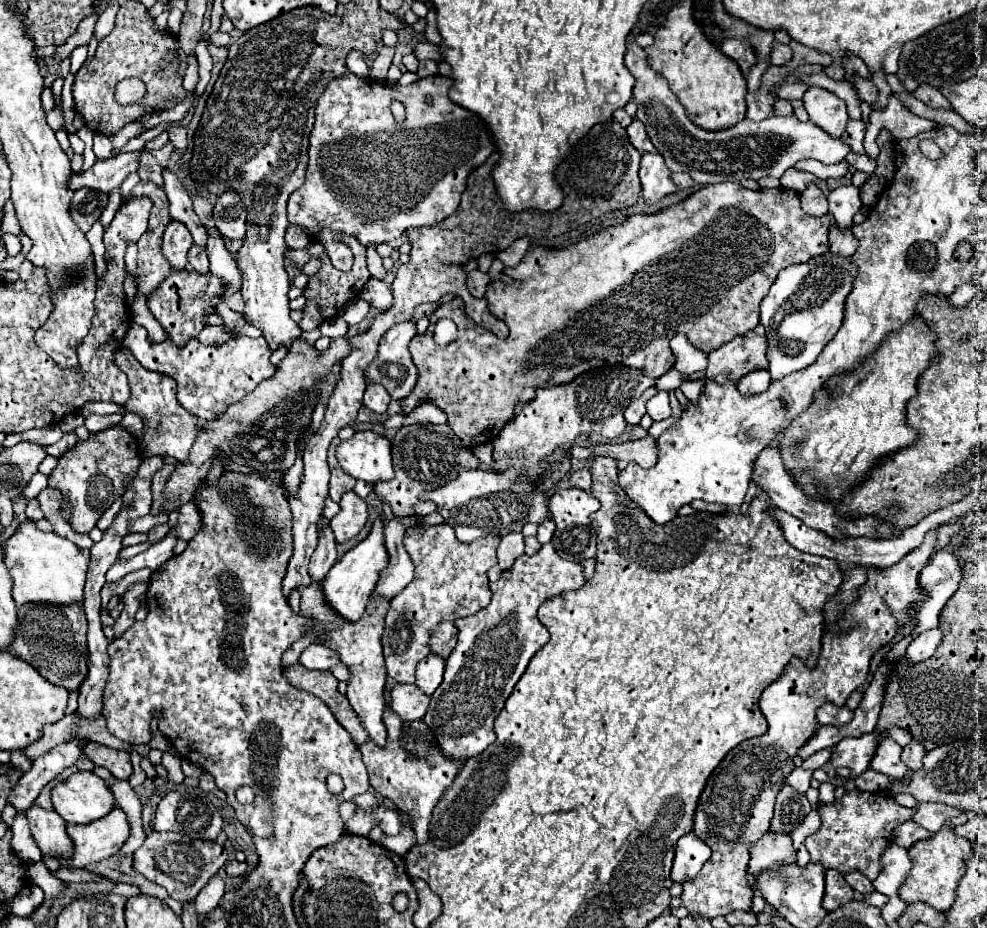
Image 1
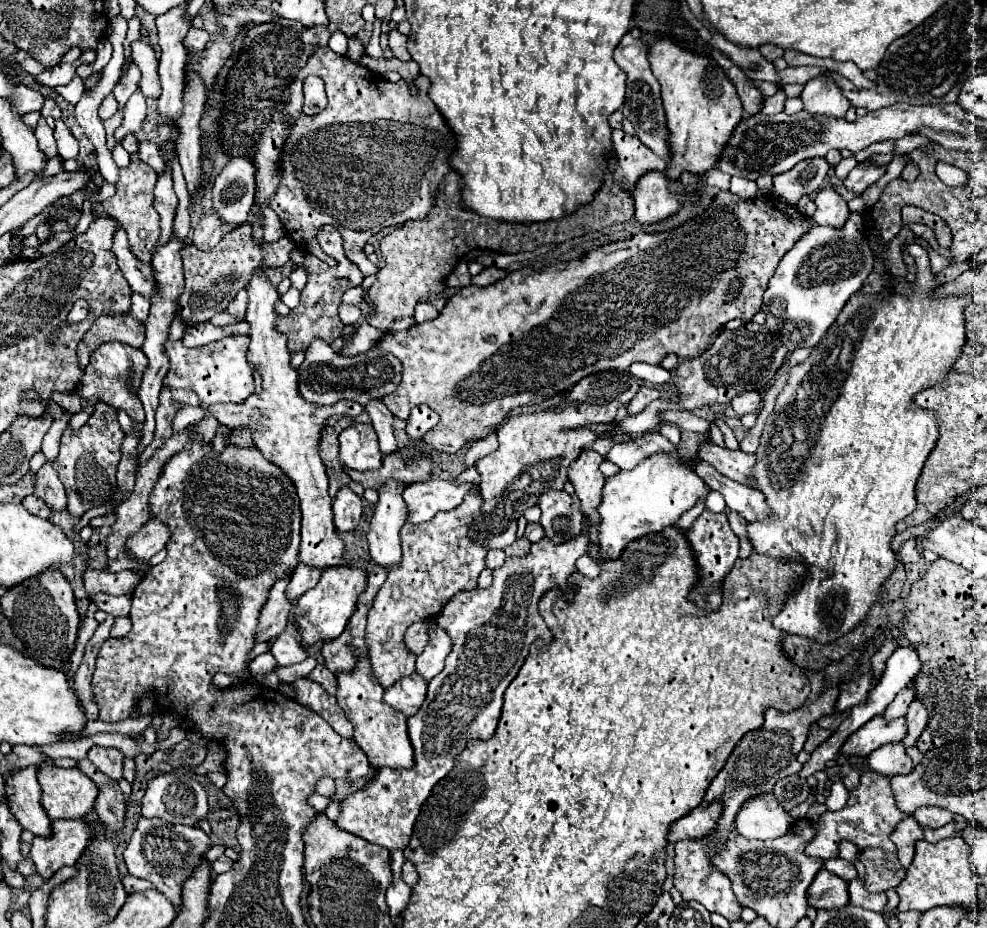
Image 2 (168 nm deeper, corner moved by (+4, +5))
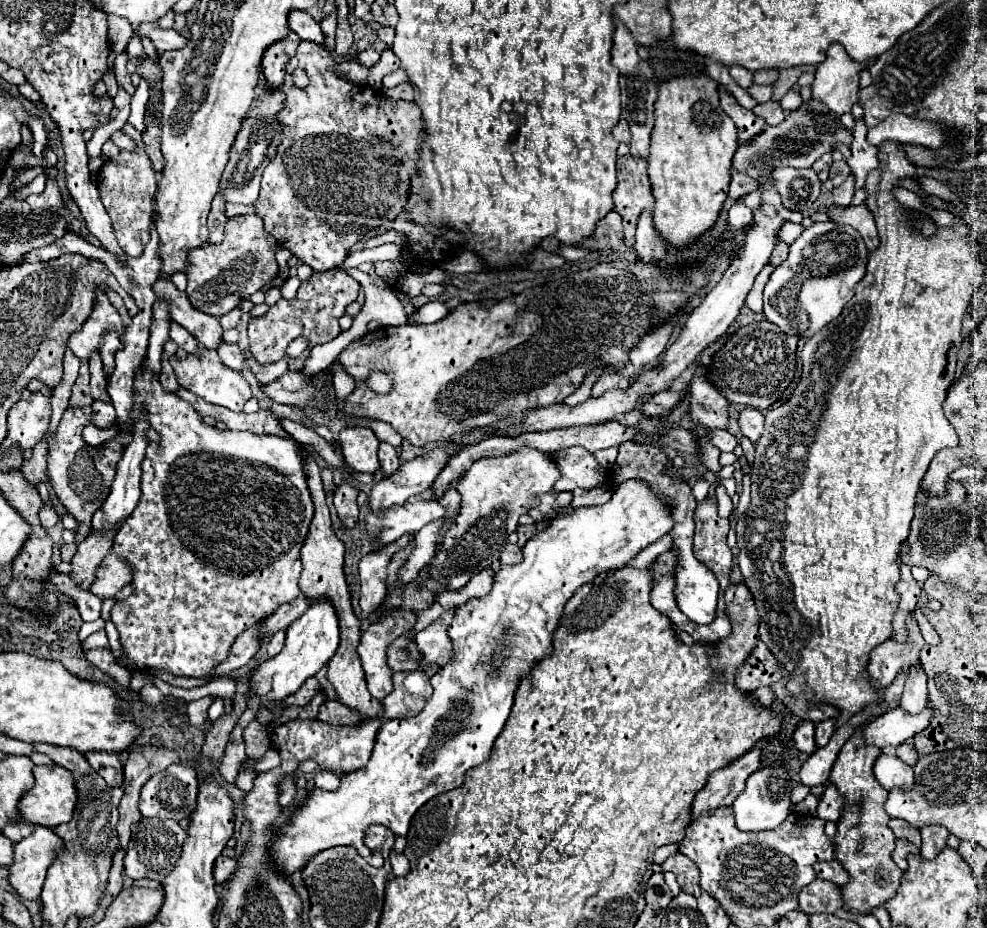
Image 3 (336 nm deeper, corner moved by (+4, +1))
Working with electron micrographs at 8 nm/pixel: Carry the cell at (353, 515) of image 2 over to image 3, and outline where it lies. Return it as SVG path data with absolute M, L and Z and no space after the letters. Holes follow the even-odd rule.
M341 482L335 490L335 508L343 522L343 528L353 528L357 524L357 516L359 516L357 494L359 494L357 486L347 482Z

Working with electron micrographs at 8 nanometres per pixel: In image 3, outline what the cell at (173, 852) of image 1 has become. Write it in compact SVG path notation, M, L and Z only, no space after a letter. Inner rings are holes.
M141 818L139 824L131 828L131 842L127 846L127 856L125 856L125 874L133 880L153 878L163 882L167 874L175 868L177 860L181 858L181 848L185 840L187 840L187 832L179 826L179 822Z

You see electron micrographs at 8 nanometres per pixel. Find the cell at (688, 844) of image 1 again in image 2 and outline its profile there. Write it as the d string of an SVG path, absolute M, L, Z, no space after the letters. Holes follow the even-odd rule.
M719 800L711 802L709 806L697 806L687 816L683 816L677 822L671 824L669 840L679 842L679 840L699 840L699 838L703 838L707 832L711 832L717 826L717 820L723 812L721 806L723 804L719 804Z

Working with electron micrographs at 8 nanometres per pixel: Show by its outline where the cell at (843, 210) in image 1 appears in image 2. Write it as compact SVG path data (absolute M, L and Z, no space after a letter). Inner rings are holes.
M859 162L847 176L847 180L843 182L847 186L847 190L861 194L863 190L867 190L873 182L877 182L883 174L885 174L887 166L875 166L875 164L865 164Z

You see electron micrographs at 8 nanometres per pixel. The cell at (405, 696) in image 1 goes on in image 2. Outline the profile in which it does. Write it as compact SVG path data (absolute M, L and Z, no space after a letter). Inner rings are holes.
M413 672L411 676L405 676L397 680L393 686L389 686L385 690L383 700L397 712L413 716L421 708L425 692L427 692L427 682L423 682L423 678L417 672Z

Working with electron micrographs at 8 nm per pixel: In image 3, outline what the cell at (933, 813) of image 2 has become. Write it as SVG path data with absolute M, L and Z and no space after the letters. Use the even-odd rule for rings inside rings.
M931 824L931 826L923 826L921 828L921 836L923 836L923 844L921 844L921 854L931 860L935 858L943 848L945 848L945 842L947 842L947 828L941 828L937 824Z

